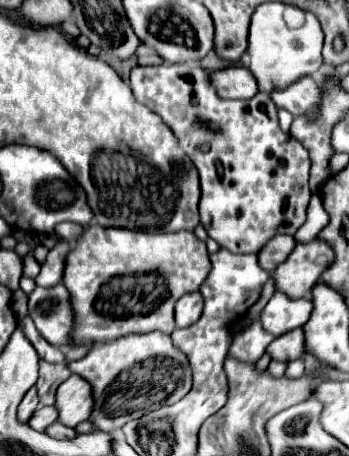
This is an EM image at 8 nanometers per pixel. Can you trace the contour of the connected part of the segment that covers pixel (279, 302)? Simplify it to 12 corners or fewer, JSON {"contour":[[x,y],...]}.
{"contour":[[275,292],[259,314],[265,332],[281,336],[309,320],[309,298]]}

